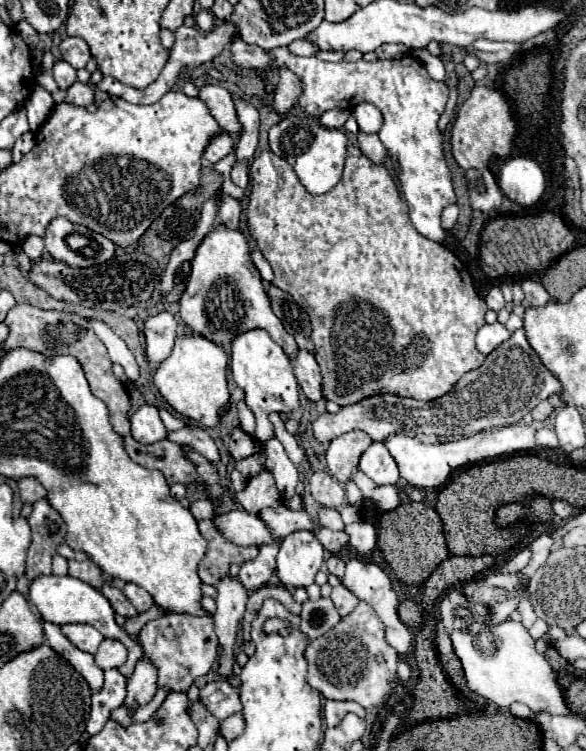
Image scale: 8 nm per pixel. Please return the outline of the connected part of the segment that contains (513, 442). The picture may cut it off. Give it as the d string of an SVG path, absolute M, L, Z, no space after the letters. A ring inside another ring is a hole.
M511 425L511 427L503 427L503 429L493 429L493 431L481 431L475 433L471 437L453 441L453 443L437 443L437 445L425 445L421 441L417 441L415 437L409 435L393 435L385 441L387 449L391 451L393 459L399 465L399 473L401 477L415 485L415 487L439 487L447 481L447 477L451 472L459 467L470 465L470 463L479 463L485 459L495 459L501 455L511 455L517 451L531 451L537 449L535 443L535 427L533 425Z

